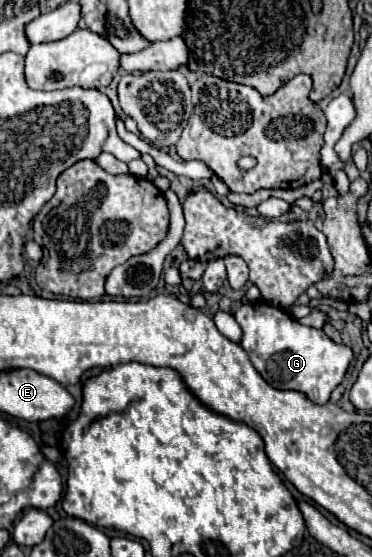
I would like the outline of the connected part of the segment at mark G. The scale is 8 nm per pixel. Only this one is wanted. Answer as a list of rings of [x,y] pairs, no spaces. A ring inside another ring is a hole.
[[[263,300],[241,304],[235,320],[243,328],[241,346],[249,354],[255,370],[279,390],[299,390],[311,402],[325,404],[337,384],[341,384],[353,352],[345,344],[335,344],[323,330],[299,324],[287,310],[279,310]]]

